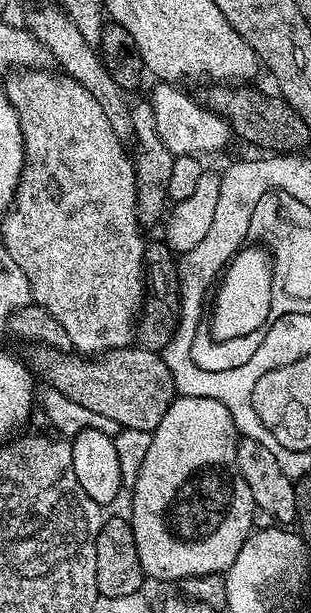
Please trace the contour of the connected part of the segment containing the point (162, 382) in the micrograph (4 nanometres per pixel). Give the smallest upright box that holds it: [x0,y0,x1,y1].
[28,344,175,432]

